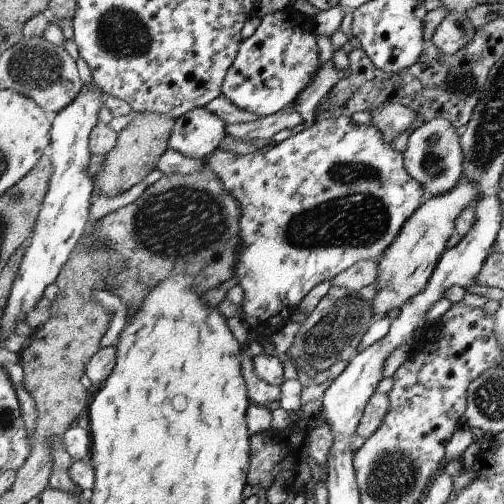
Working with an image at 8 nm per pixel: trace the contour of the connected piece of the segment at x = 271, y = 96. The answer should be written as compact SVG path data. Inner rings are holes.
M292 4L282 10L268 9L262 12L261 23L254 34L244 39L240 45L235 64L228 69L226 80L223 81L222 94L242 110L262 117L273 115L296 101L298 94L313 81L319 64L318 34L314 19L296 10Z

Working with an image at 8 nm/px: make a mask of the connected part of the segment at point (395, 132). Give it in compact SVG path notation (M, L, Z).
M398 103L384 104L376 110L370 110L370 114L370 124L382 132L388 144L392 144L394 139L410 128L410 124L416 120L416 112L410 106Z

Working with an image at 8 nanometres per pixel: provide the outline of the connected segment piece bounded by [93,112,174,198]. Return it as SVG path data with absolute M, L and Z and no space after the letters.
M137 113L127 126L118 133L114 148L104 157L104 164L93 180L98 194L118 197L124 190L142 183L142 180L156 168L158 160L167 152L168 138L174 129L174 120L158 113Z

